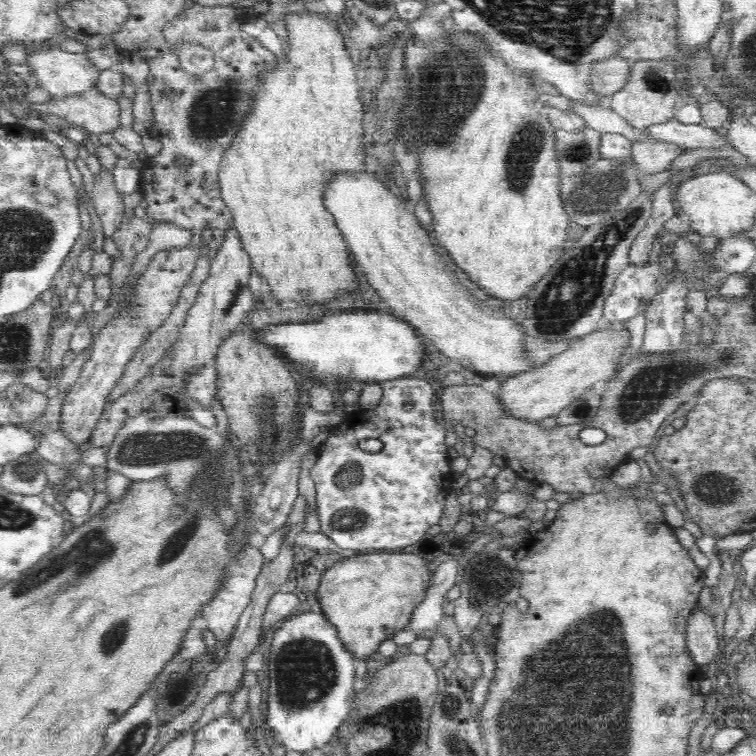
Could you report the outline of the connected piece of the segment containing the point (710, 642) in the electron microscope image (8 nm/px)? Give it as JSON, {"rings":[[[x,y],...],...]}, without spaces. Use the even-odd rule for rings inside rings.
{"rings":[[[696,608],[687,621],[687,648],[694,663],[704,670],[704,666],[713,662],[722,643],[718,640],[714,618],[709,612]]]}

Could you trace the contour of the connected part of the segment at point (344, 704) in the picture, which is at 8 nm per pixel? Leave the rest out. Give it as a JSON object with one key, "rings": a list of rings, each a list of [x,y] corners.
{"rings":[[[322,611],[296,612],[282,624],[274,634],[272,652],[268,656],[268,677],[270,688],[267,689],[268,726],[276,732],[278,744],[287,752],[310,752],[331,743],[338,735],[338,730],[352,710],[355,684],[356,659],[342,645],[337,629],[328,622]]]}

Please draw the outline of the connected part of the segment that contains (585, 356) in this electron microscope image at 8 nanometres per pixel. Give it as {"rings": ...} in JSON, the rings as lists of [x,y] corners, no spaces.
{"rings":[[[616,321],[604,323],[599,330],[592,331],[571,340],[568,350],[561,351],[550,360],[534,370],[522,372],[514,377],[508,377],[498,385],[496,394],[500,403],[507,408],[507,414],[512,418],[531,419],[539,422],[550,416],[556,417],[560,411],[564,411],[576,398],[579,398],[592,388],[600,380],[607,381],[618,370],[618,360],[629,346],[630,333],[626,329],[626,323]]]}

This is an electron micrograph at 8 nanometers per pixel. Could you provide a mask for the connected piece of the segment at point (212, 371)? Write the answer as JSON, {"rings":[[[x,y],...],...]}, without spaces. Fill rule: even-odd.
{"rings":[[[215,361],[201,369],[192,371],[187,376],[185,395],[197,401],[204,408],[209,408],[216,398],[218,373]]]}

